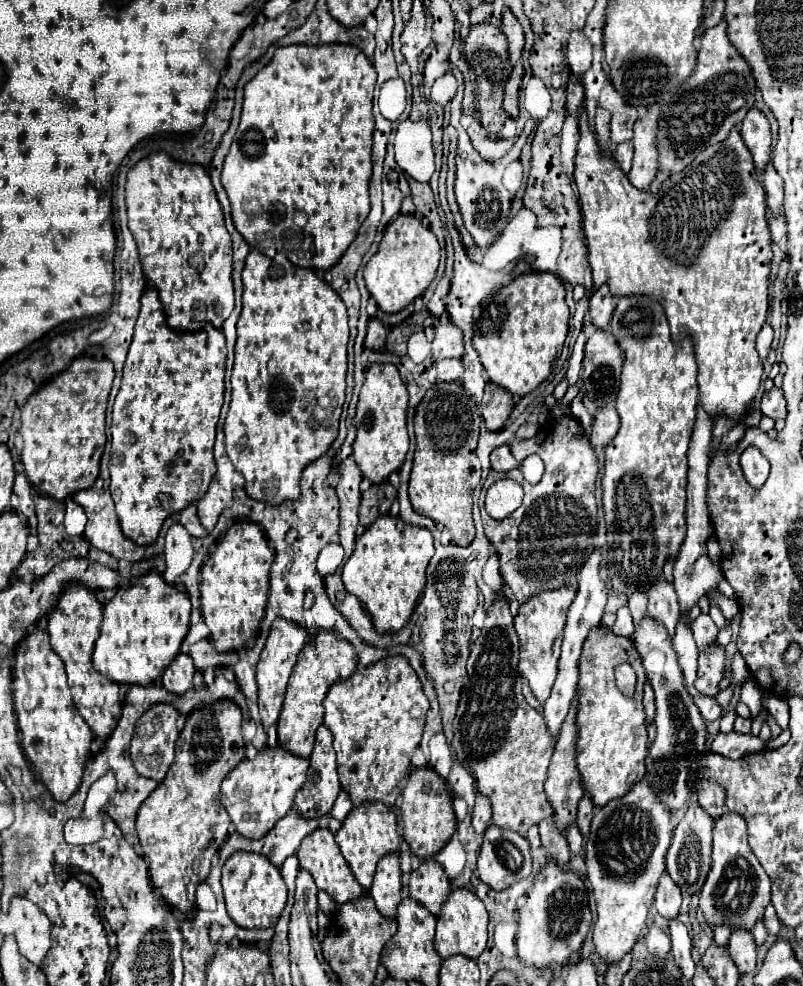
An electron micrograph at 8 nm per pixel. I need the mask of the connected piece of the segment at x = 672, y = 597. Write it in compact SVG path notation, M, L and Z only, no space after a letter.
M657 577L651 583L647 595L649 595L649 603L647 603L649 617L661 621L667 627L669 635L673 637L675 625L681 615L681 607L677 601L677 593L673 589L673 583L669 583L665 577Z

